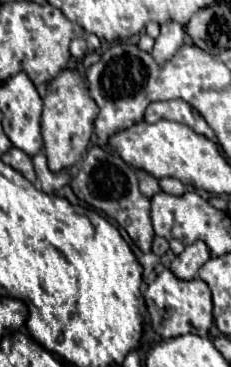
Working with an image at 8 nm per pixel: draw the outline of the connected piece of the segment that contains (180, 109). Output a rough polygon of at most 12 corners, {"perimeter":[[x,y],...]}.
{"perimeter":[[183,100],[151,102],[147,122],[175,120],[215,140],[205,118]]}

